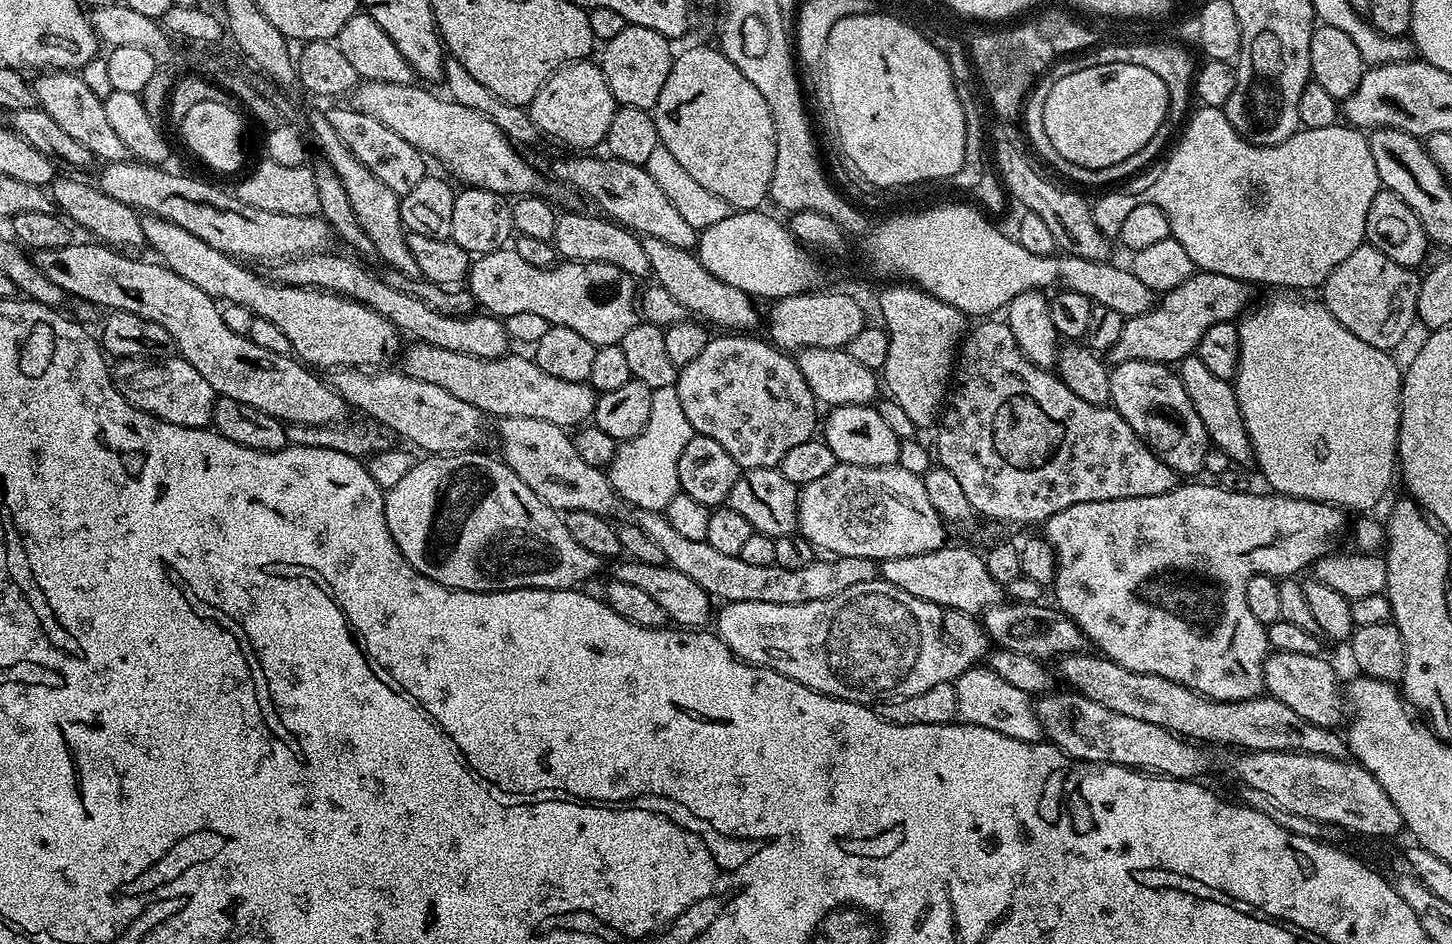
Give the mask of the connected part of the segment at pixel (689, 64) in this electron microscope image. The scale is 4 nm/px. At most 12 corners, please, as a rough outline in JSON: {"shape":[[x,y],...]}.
{"shape":[[719,47],[686,49],[651,113],[734,210],[768,196],[774,118]]}

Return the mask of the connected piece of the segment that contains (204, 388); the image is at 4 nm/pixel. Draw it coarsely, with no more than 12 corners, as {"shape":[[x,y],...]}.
{"shape":[[183,358],[140,366],[130,404],[183,428],[212,424],[216,391]]}

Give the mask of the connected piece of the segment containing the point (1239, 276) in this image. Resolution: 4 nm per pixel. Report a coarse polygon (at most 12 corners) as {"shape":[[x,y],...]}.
{"shape":[[1203,106],[1143,203],[1197,269],[1319,289],[1382,190],[1344,122]]}

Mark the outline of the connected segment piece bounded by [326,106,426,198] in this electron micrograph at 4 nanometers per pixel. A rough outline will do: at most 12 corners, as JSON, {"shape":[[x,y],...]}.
{"shape":[[328,108],[335,133],[398,197],[425,178],[426,157],[378,118]]}

